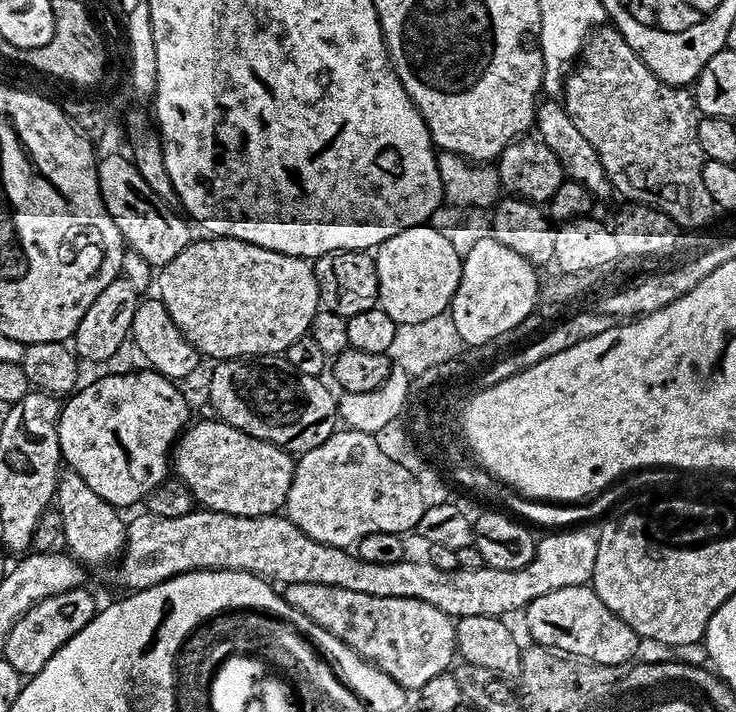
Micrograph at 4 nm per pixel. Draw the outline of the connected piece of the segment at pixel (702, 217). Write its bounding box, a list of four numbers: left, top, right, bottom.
[562,26,718,229]

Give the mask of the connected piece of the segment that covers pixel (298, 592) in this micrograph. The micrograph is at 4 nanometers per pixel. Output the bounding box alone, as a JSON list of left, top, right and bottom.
[282,582,457,690]

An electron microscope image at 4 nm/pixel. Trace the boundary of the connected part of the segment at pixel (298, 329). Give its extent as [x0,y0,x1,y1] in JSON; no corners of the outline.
[154,236,320,360]

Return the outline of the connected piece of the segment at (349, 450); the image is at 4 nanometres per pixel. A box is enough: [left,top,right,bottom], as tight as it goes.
[284,428,427,548]

